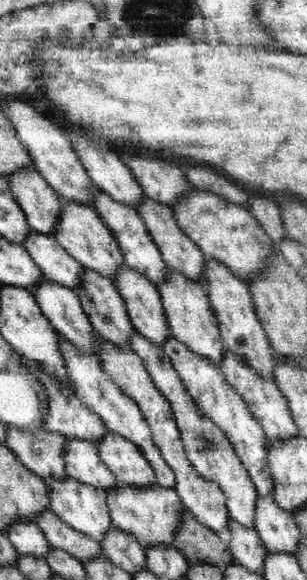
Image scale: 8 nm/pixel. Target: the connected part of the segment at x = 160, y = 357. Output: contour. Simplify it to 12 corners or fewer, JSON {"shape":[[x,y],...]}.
{"shape":[[139,332],[130,349],[170,401],[192,467],[229,516],[254,528],[258,494],[232,442],[197,407],[170,357]]}

